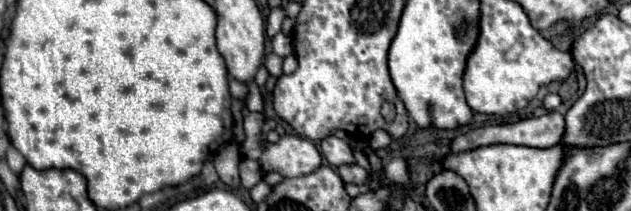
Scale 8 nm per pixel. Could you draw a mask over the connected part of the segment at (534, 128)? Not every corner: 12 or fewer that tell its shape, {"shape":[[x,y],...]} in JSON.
{"shape":[[546,112],[514,124],[488,124],[452,140],[452,154],[490,144],[548,148],[564,116]]}

